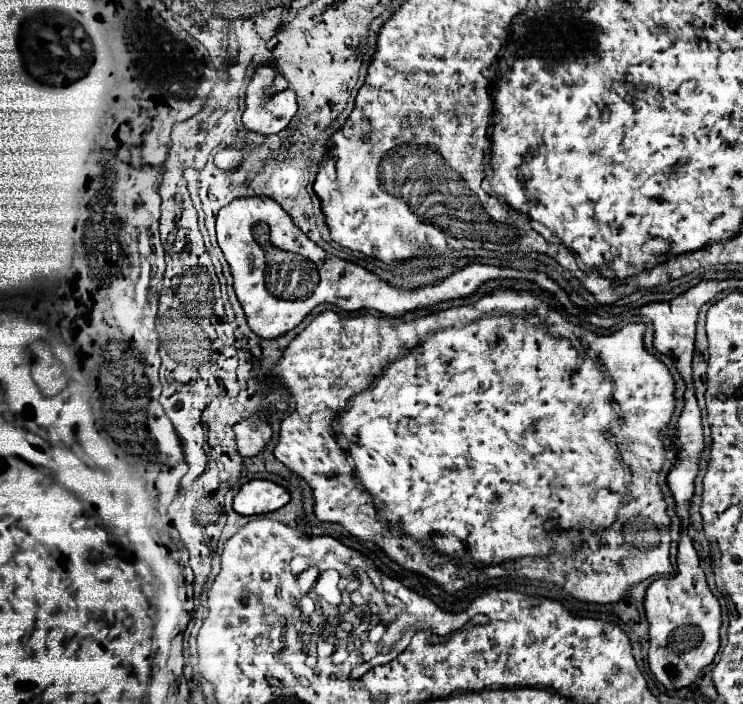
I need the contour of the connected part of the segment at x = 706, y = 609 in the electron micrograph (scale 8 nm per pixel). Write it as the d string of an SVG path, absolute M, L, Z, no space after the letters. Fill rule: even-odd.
M681 530L679 552L677 552L677 576L655 580L645 594L645 612L649 620L649 668L665 688L689 686L699 672L713 662L719 650L719 628L721 628L721 606L711 594L705 574L699 566L699 556L687 536Z

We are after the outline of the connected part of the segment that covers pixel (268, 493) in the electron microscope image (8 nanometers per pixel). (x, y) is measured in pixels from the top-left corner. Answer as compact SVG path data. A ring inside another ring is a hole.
M251 480L241 486L233 500L233 510L241 516L267 514L289 502L289 492L269 480Z

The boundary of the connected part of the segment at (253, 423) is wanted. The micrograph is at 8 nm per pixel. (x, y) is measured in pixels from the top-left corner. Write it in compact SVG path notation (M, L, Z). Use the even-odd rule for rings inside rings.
M259 418L241 420L233 426L233 430L235 430L237 454L243 458L257 456L265 448L265 444L271 440L269 424L259 420Z

